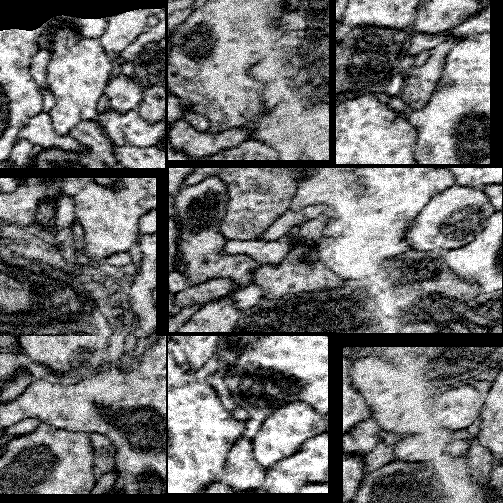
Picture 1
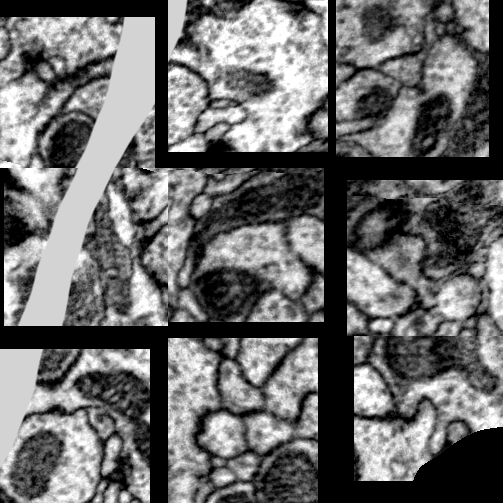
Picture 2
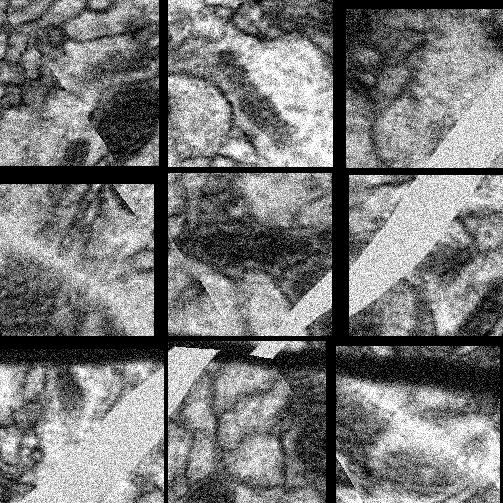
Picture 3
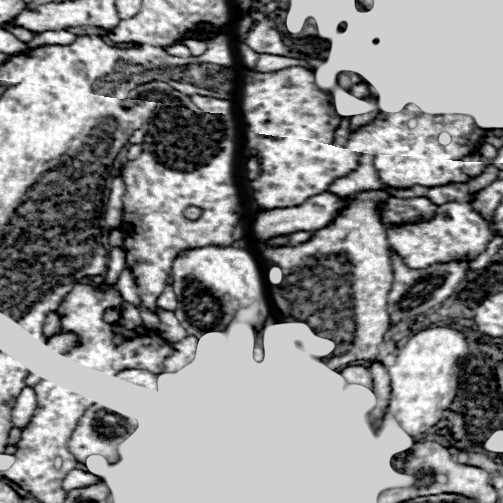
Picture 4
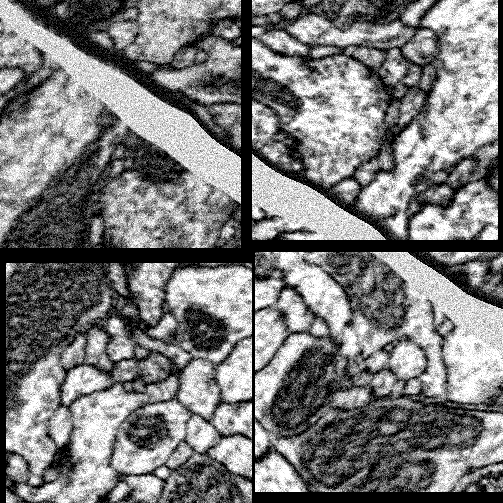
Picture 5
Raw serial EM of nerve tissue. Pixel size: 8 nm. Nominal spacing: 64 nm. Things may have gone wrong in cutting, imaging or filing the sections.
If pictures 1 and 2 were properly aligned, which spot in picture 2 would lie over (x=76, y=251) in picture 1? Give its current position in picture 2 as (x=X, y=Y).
(x=18, y=179)

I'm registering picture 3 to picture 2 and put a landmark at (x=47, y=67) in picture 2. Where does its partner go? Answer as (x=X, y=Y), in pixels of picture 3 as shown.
(x=143, y=39)

